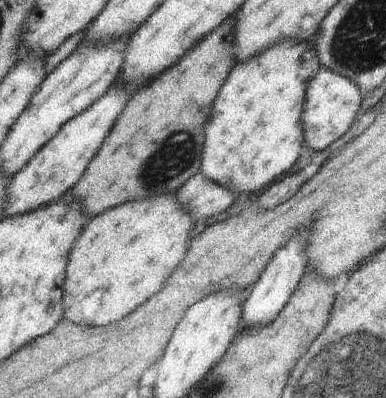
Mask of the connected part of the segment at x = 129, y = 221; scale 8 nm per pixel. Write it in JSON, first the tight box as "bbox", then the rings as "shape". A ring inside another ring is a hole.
{"bbox":[63,194,194,327],"shape":[[[175,194],[125,202],[89,221],[69,256],[63,296],[64,319],[74,324],[103,327],[134,312],[136,306],[142,306],[142,302],[164,288],[168,276],[182,262],[194,223],[176,202]]]}

